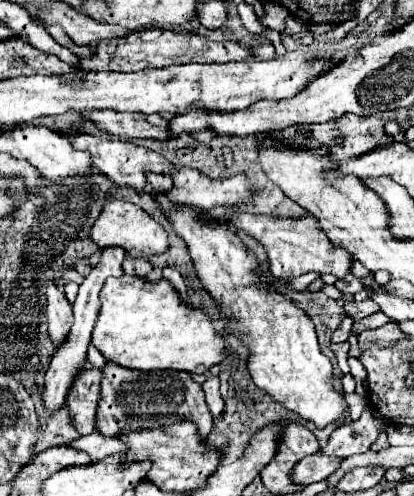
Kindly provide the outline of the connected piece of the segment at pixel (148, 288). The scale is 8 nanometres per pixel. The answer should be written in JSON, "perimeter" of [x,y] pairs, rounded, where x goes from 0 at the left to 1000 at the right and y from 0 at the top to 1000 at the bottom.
{"perimeter":[[[316,554],[263,558],[239,603],[244,623],[220,696],[239,704],[263,732],[331,748],[432,744],[495,752],[510,736],[534,732],[548,712],[543,692],[524,679],[505,639],[490,627],[447,615],[403,563],[360,571]]]}

